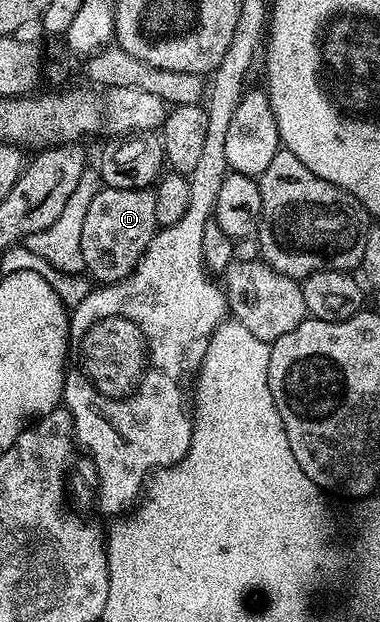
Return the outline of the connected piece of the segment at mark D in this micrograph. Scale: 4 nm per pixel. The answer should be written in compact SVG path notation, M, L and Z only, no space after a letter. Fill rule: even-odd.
M102 186L95 197L91 197L91 205L87 205L87 217L83 217L81 248L85 271L101 285L122 283L136 269L137 262L158 230L155 194L150 188L115 189Z

